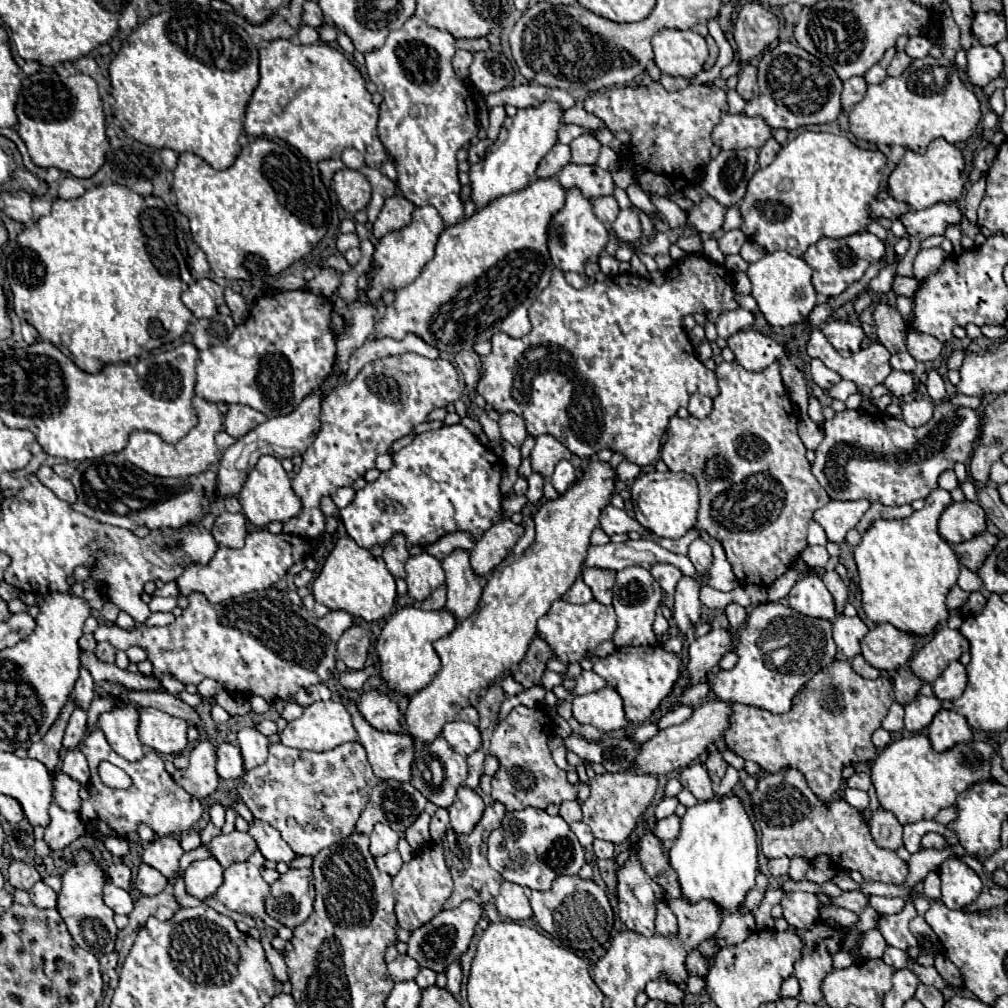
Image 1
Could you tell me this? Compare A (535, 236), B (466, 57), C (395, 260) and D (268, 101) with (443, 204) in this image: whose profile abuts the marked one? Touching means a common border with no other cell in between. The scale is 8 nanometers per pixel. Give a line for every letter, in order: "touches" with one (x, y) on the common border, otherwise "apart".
A: touches (455, 223)
B: touches (453, 69)
C: touches (436, 209)
D: touches (378, 136)

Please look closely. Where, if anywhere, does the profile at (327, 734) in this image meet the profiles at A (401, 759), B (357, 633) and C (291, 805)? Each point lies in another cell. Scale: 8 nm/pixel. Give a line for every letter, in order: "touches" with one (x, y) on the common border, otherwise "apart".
A: touches (351, 719)
B: apart
C: touches (315, 751)

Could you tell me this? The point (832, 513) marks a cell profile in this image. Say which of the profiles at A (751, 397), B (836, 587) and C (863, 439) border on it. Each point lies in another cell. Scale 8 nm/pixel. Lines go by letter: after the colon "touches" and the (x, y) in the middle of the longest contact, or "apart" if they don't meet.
A: touches (818, 508)
B: apart
C: touches (851, 500)

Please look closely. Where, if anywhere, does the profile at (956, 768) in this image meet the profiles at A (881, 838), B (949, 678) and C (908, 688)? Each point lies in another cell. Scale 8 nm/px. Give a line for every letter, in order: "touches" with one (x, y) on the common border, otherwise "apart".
A: touches (893, 814)
B: apart
C: apart

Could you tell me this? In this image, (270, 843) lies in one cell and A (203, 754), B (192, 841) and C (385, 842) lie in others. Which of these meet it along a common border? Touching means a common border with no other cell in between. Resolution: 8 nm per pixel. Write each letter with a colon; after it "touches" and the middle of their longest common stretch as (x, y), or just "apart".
A: apart
B: apart
C: apart

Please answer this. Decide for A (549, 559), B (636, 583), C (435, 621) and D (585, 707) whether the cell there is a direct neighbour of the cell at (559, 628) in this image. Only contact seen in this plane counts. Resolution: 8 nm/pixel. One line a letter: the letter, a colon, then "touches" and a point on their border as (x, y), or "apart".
A: touches (544, 614)
B: touches (616, 620)
C: apart
D: apart

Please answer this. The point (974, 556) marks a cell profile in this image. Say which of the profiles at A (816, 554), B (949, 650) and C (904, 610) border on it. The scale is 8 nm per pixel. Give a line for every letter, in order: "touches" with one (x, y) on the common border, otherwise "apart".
A: apart
B: apart
C: touches (955, 554)

